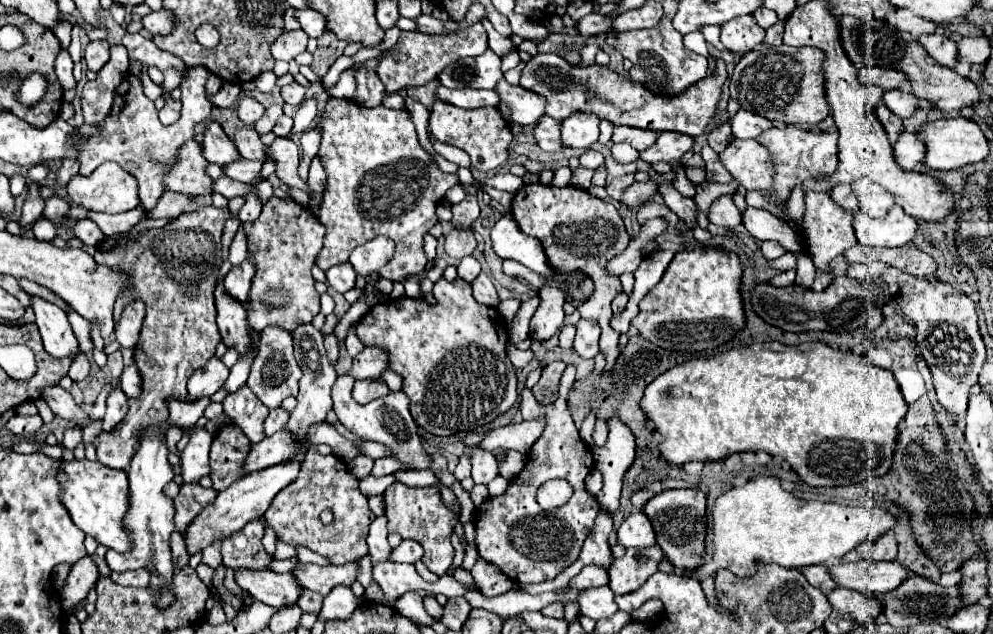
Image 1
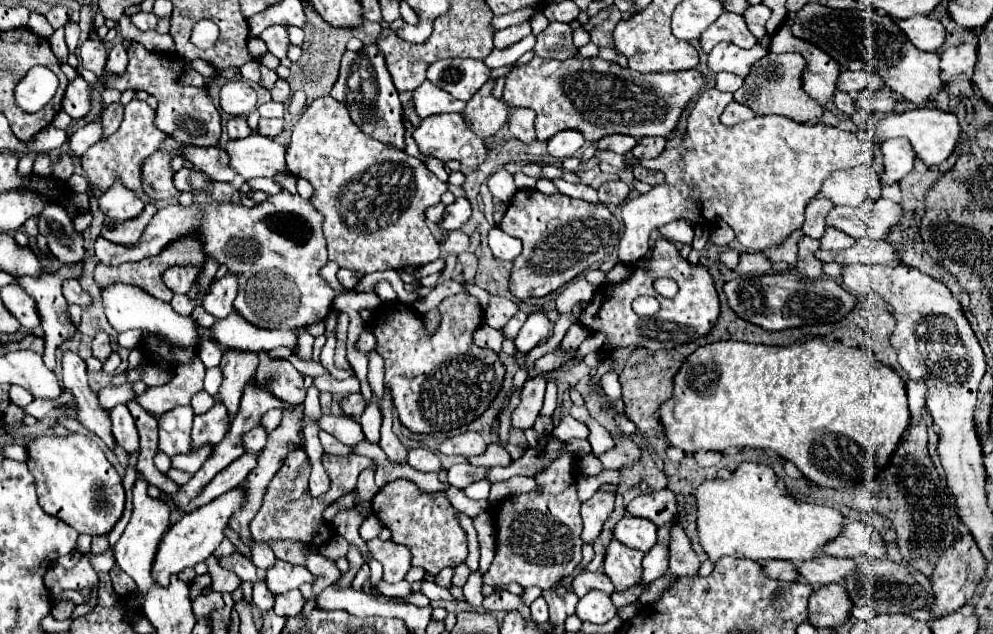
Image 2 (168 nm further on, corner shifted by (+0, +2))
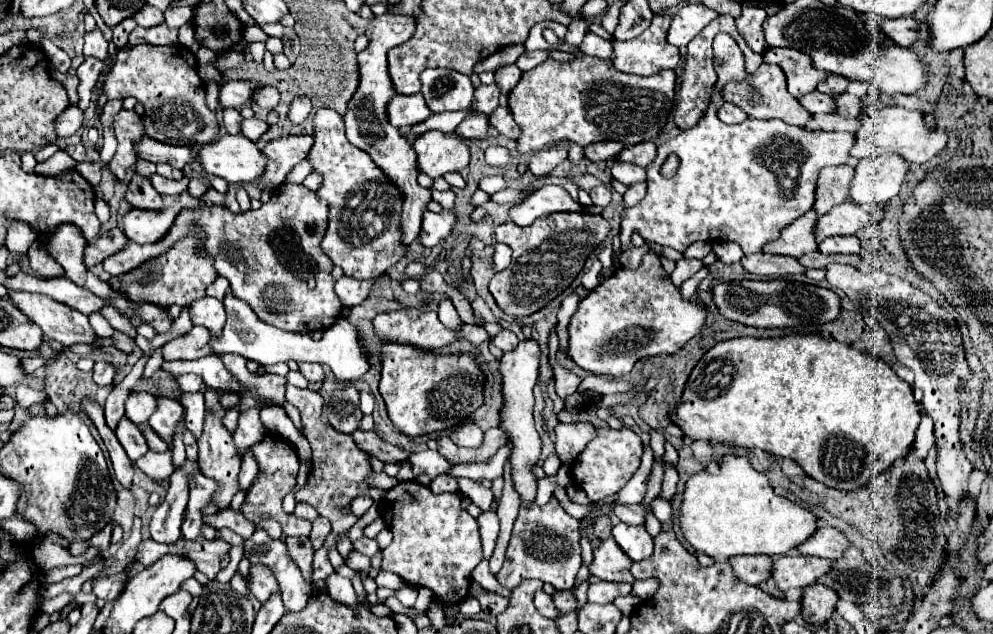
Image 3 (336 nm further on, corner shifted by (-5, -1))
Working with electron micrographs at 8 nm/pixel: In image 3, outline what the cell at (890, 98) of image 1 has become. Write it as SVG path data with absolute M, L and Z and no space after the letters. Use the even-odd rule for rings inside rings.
M846 92L836 96L836 114L844 118L858 118L862 114L862 98Z

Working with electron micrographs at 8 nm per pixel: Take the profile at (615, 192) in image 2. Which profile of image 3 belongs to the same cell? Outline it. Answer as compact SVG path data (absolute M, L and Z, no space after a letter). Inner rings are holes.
M600 184L600 186L596 186L594 190L590 190L590 198L592 198L592 202L596 204L596 206L608 206L610 204L610 190L604 186L604 184Z

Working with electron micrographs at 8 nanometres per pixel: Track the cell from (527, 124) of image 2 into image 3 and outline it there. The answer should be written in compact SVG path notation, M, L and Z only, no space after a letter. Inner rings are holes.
M498 106L494 112L490 112L488 114L488 124L492 128L496 128L502 136L508 136L512 140L516 140L520 136L520 128L516 126L516 122L514 122L514 118L512 118L508 108L500 108Z

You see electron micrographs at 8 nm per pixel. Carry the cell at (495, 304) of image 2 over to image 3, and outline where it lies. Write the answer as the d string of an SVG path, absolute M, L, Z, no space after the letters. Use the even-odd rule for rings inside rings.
M502 330L492 342L494 342L494 346L500 348L502 352L512 352L512 350L518 346L518 338L516 338L512 332L508 332L508 330Z

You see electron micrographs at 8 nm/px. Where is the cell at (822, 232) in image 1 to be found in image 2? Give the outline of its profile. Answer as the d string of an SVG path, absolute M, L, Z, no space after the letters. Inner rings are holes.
M827 227L825 235L819 241L821 241L821 249L829 249L829 251L841 251L855 243L855 239L851 239L849 235L843 235L843 231L835 227Z

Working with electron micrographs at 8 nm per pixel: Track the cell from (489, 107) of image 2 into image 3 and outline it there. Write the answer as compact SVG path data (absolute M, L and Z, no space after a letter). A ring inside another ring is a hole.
M470 112L458 126L456 134L462 138L484 138L488 130L488 116L480 112Z

